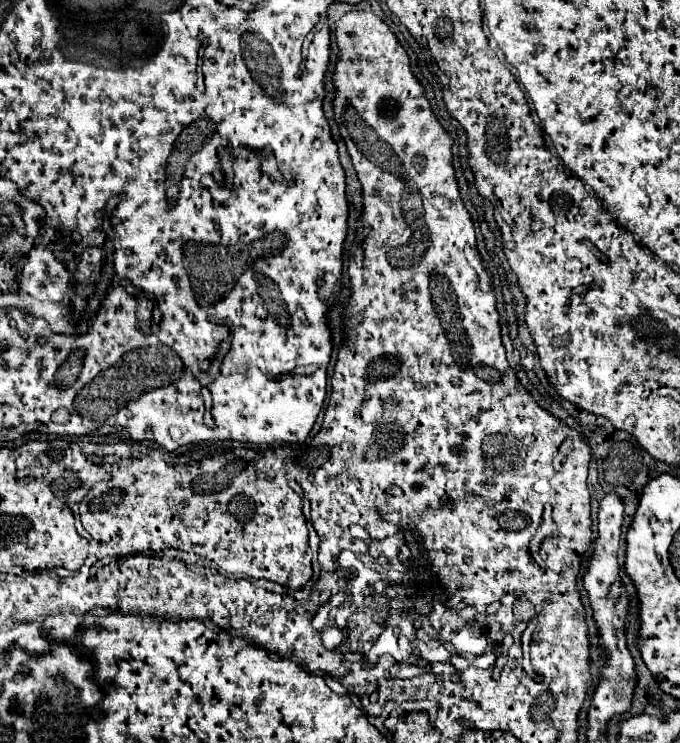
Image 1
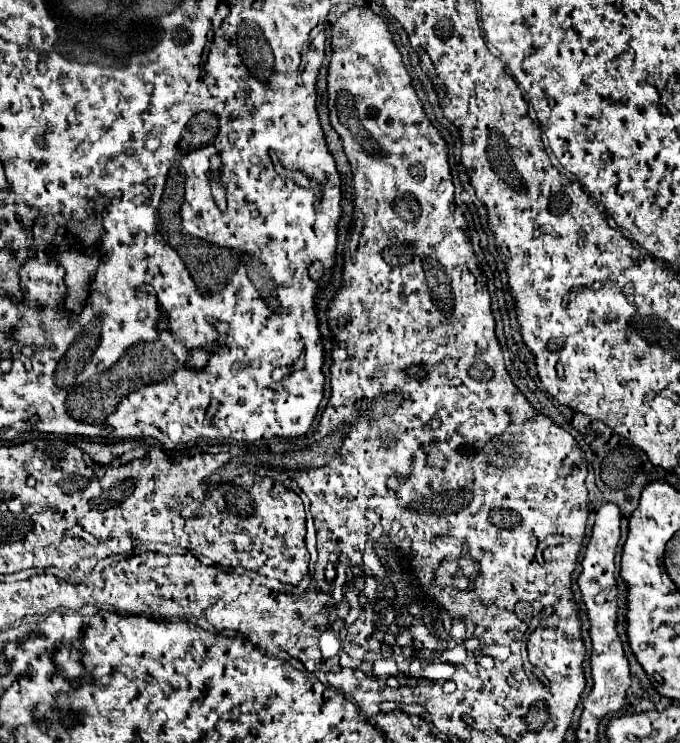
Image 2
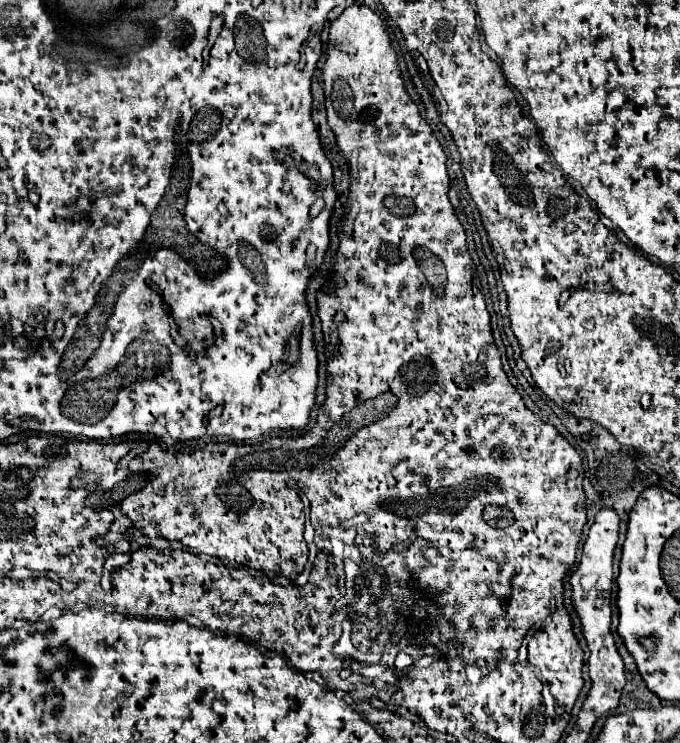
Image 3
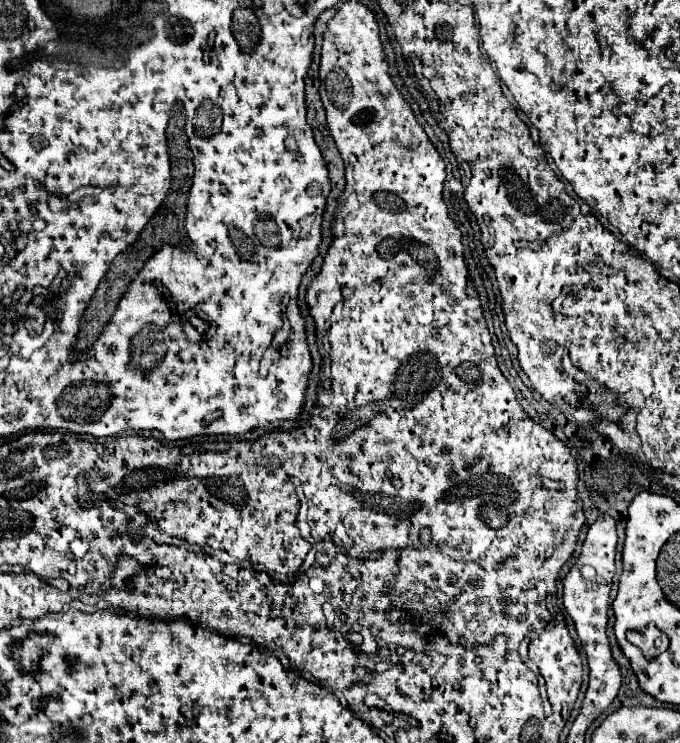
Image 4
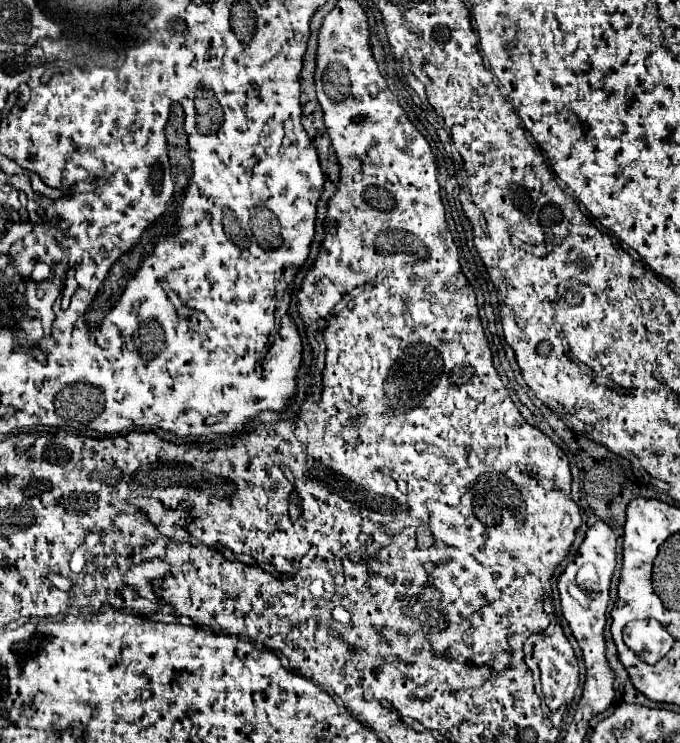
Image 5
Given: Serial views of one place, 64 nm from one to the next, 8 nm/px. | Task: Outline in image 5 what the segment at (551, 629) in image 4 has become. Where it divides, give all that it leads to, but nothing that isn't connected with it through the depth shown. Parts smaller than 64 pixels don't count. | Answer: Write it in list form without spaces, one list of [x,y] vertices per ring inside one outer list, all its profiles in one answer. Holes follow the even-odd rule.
[[[556,624],[556,630],[553,634],[539,640],[532,654],[532,657],[538,662],[540,668],[540,678],[542,678],[542,692],[544,692],[544,702],[546,706],[556,712],[560,706],[568,706],[574,698],[574,692],[580,682],[580,668],[578,668],[578,658],[574,654],[574,648],[570,646],[568,638],[564,636],[564,630],[560,624]]]

